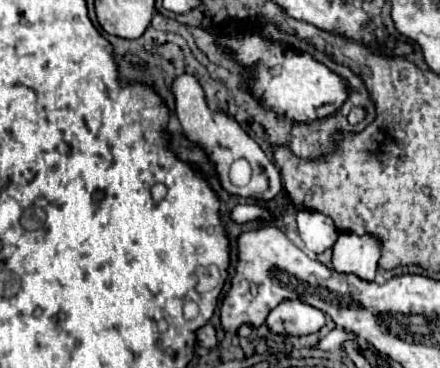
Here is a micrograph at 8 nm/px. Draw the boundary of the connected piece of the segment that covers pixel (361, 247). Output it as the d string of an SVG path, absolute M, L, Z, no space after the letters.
M341 233L333 245L333 269L339 273L353 273L359 279L373 281L379 259L381 243L369 235Z

